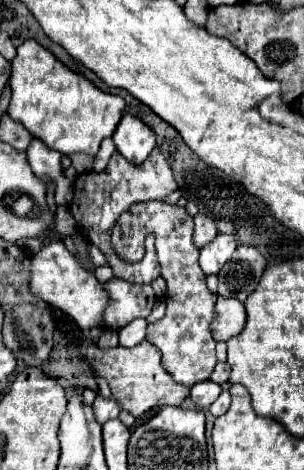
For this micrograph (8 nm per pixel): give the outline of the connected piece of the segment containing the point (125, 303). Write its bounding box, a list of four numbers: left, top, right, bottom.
[104,278,156,330]

